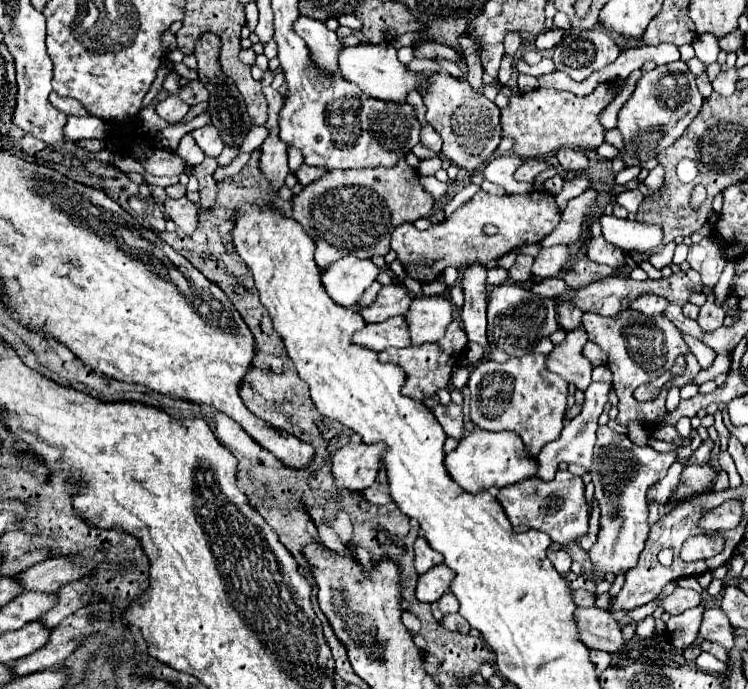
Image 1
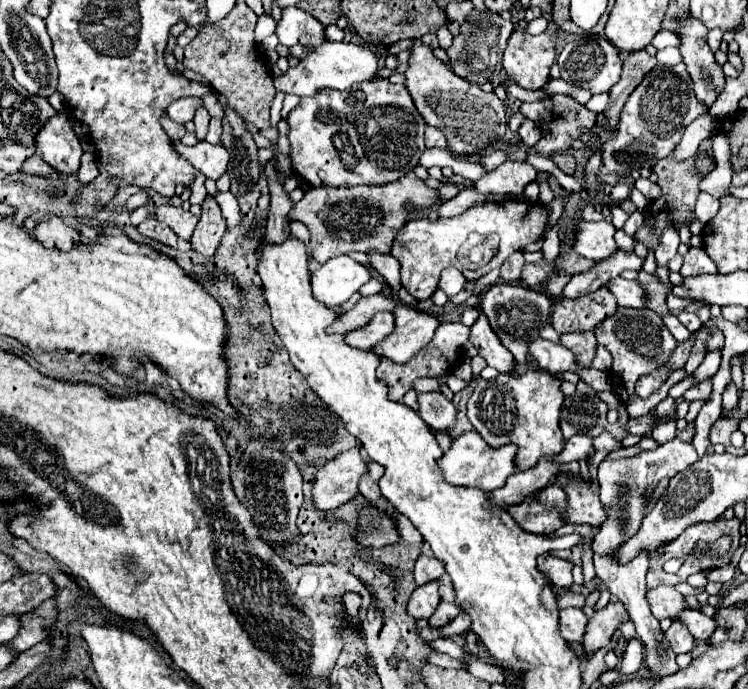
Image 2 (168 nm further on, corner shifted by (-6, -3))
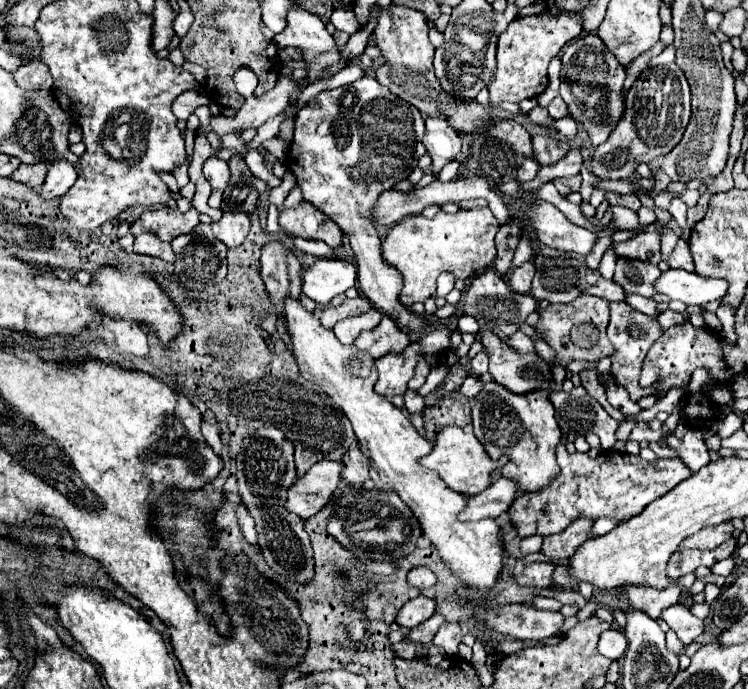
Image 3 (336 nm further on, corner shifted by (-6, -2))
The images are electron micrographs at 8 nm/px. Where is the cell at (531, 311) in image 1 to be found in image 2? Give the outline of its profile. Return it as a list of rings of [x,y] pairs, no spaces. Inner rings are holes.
[[[494,283],[480,299],[480,311],[488,317],[488,323],[492,325],[498,339],[506,345],[508,351],[512,351],[516,363],[526,363],[526,345],[538,337],[538,329],[546,323],[550,323],[550,311],[552,301],[534,289],[522,287],[518,283]]]

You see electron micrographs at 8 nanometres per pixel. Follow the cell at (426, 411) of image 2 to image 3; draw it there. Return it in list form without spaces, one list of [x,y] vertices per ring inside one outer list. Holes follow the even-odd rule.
[[[408,390],[408,392],[404,394],[404,402],[406,402],[406,410],[408,410],[410,414],[422,414],[424,408],[426,408],[424,396],[420,396],[420,394],[414,392],[414,390]]]

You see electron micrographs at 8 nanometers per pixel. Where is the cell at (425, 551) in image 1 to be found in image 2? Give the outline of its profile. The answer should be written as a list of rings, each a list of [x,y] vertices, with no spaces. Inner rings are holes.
[[[420,555],[414,567],[414,581],[416,585],[426,585],[430,581],[438,581],[444,575],[444,563],[440,563],[436,557]]]

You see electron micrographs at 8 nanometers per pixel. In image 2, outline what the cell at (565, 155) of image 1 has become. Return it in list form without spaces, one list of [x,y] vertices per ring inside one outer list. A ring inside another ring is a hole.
[[[554,153],[552,161],[556,163],[556,167],[560,171],[564,171],[566,175],[574,175],[576,171],[576,159],[572,157],[572,153]]]

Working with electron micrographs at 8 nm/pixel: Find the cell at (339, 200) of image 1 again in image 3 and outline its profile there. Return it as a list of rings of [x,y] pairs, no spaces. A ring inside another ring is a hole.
[[[302,200],[300,204],[282,210],[280,226],[306,240],[322,240],[330,248],[342,246],[340,226],[308,200]]]

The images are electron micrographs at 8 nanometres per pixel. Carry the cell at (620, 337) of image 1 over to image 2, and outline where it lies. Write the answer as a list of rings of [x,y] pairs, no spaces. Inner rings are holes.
[[[646,307],[644,309],[618,309],[612,317],[604,319],[596,327],[594,333],[596,333],[598,345],[606,347],[612,353],[614,363],[610,369],[610,383],[612,383],[612,389],[626,403],[628,415],[630,417],[646,415],[662,399],[640,399],[634,393],[634,385],[636,385],[638,377],[652,373],[656,367],[660,367],[662,363],[668,361],[668,357],[672,355],[672,349],[676,347],[676,339],[672,337],[672,333],[662,323],[662,317],[658,313],[654,313],[652,309],[646,309]]]

